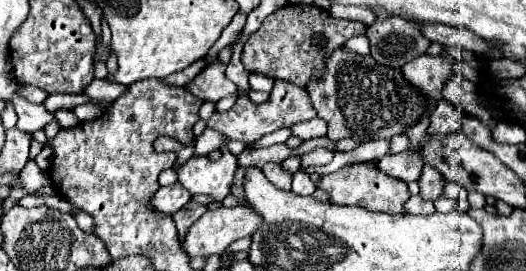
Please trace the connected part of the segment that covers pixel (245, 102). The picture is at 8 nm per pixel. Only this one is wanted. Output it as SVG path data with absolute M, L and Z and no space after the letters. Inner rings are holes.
M276 80L268 102L254 104L248 96L238 96L236 104L228 112L214 112L214 116L206 124L208 124L208 128L218 130L220 134L228 136L230 140L240 140L246 146L252 146L254 142L258 142L262 136L266 136L270 132L276 132L280 128L288 128L288 126L294 126L298 122L306 122L312 118L316 118L316 112L312 108L308 92L304 88L298 88L296 84Z

